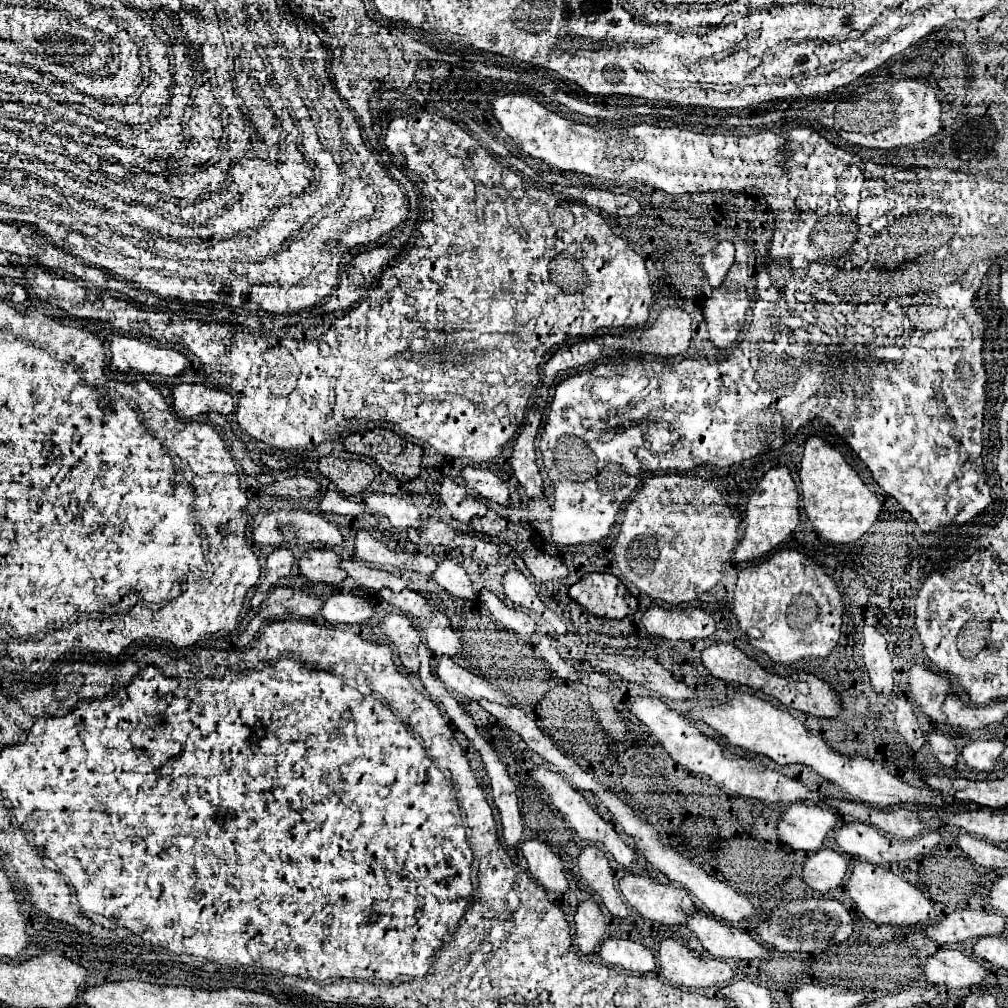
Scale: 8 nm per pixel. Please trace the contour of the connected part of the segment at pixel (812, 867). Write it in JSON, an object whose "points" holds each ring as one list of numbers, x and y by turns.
{"points":[[818,850,814,856,810,856,802,866,802,880,816,892,828,892,832,888,838,888,844,882,846,876,846,860,830,850]]}

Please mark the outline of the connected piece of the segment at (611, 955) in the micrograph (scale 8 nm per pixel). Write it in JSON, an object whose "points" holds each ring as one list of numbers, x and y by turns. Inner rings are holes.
{"points":[[604,940,598,954,604,960,604,964,608,964,612,968,624,968,628,972,646,974,656,968,652,952,648,948,644,948,640,942]]}

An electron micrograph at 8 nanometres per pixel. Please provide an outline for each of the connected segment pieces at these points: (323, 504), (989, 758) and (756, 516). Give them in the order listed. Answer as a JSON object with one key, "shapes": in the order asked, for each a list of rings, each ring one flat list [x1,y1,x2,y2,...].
{"shapes":[[[326,492,320,500,320,510,328,514,342,514,342,516,362,516,364,508,358,502,352,502,348,498,342,498,338,492]],[[982,740,982,742,970,742,962,750,962,758,970,768,976,770,992,770,994,762,1004,750,1004,742,1000,740]],[[778,466,768,470,768,474,758,482,756,494,750,496,746,504,746,520,744,524,750,524,744,528,744,536,734,552,734,562,744,560,756,560,768,552,772,552,786,536,794,532,794,528,800,522,800,496,796,490,796,484,790,476,790,470,786,466]]]}

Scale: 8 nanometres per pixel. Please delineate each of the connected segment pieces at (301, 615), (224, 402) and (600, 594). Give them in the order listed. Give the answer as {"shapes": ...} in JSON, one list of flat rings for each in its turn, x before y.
{"shapes":[[[278,586,266,590,262,618,270,620,306,620,322,608,318,596,306,596,300,589]],[[178,384,172,388,172,398,180,418,194,418,206,412,218,412,226,416,234,410,232,394,206,388,202,384]],[[584,574,570,586,570,598,602,618,620,620,638,610,638,600,612,574]]]}

